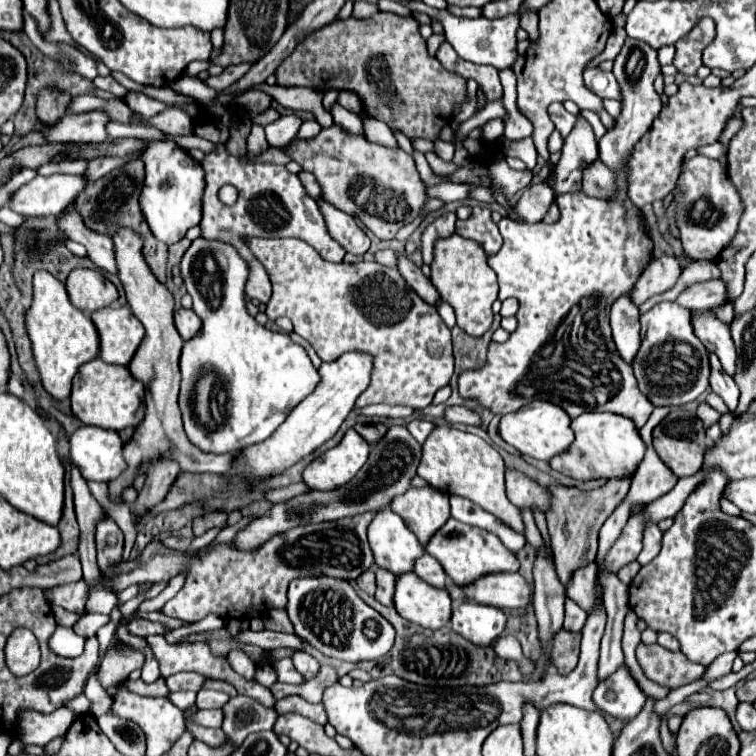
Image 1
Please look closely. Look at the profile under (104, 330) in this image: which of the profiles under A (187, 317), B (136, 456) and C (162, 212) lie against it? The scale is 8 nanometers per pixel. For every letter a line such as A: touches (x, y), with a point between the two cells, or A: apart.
A: apart
B: touches (143, 331)
C: apart

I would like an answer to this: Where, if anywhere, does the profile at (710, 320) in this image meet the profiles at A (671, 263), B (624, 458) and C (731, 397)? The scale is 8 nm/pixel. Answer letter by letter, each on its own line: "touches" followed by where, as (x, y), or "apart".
A: apart
B: apart
C: touches (721, 364)

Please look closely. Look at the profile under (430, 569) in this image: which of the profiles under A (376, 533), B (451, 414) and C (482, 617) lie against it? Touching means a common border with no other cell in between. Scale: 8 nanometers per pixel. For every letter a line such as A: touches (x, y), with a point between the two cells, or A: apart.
A: touches (415, 558)
B: apart
C: apart

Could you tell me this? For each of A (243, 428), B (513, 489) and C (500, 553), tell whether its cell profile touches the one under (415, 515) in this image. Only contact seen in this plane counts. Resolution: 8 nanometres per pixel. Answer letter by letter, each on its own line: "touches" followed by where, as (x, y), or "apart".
A: apart
B: apart
C: touches (437, 530)

